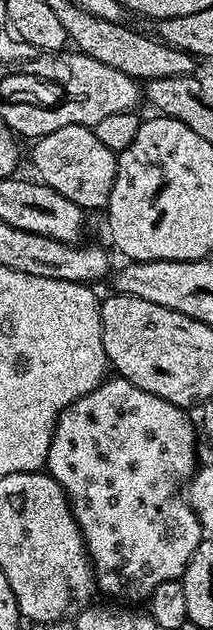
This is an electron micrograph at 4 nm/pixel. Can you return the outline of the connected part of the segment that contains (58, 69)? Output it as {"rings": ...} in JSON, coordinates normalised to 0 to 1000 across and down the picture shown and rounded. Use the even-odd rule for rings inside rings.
{"rings":[[[310,78],[272,84],[207,84],[197,94],[164,97],[160,106],[207,114],[263,116],[329,138],[343,157],[324,165],[244,175],[244,186],[282,192],[286,202],[404,200],[437,203],[512,183],[624,178],[667,157],[653,130],[610,121],[507,106],[451,94],[357,78]],[[385,156],[385,160],[376,160]]]}

